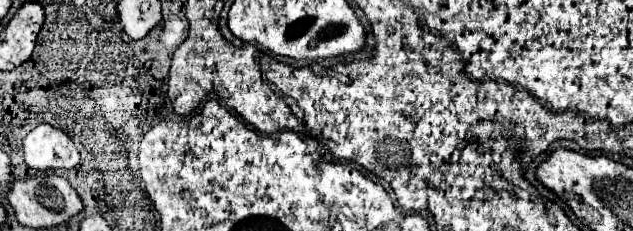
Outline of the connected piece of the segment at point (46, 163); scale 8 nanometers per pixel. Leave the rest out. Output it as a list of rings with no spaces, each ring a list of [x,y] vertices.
[[[39,124],[23,140],[25,162],[35,170],[69,170],[79,164],[79,150],[69,136],[49,124]]]

